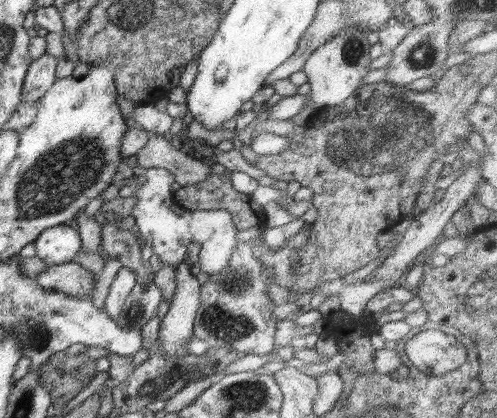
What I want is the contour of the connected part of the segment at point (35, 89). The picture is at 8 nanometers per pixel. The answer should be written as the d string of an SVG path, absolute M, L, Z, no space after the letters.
M45 53L32 59L22 87L22 101L36 102L49 91L56 80L57 57Z

